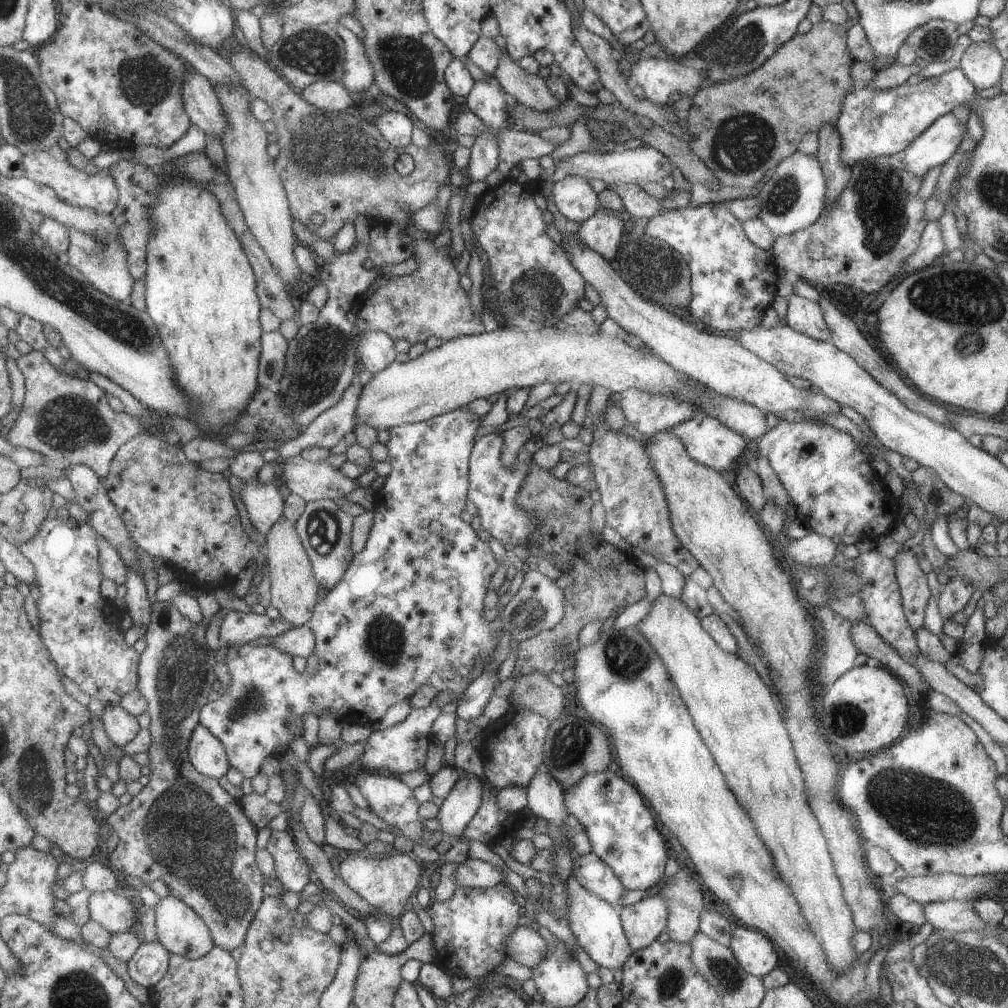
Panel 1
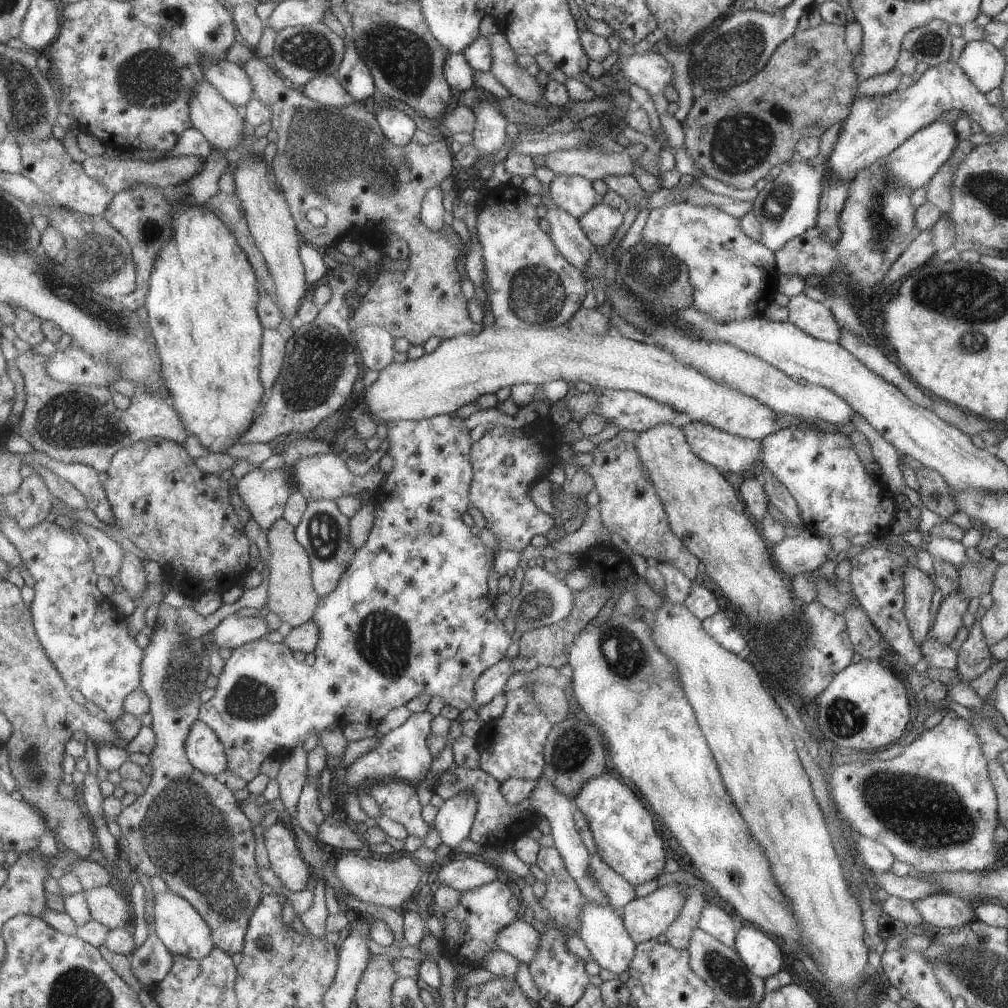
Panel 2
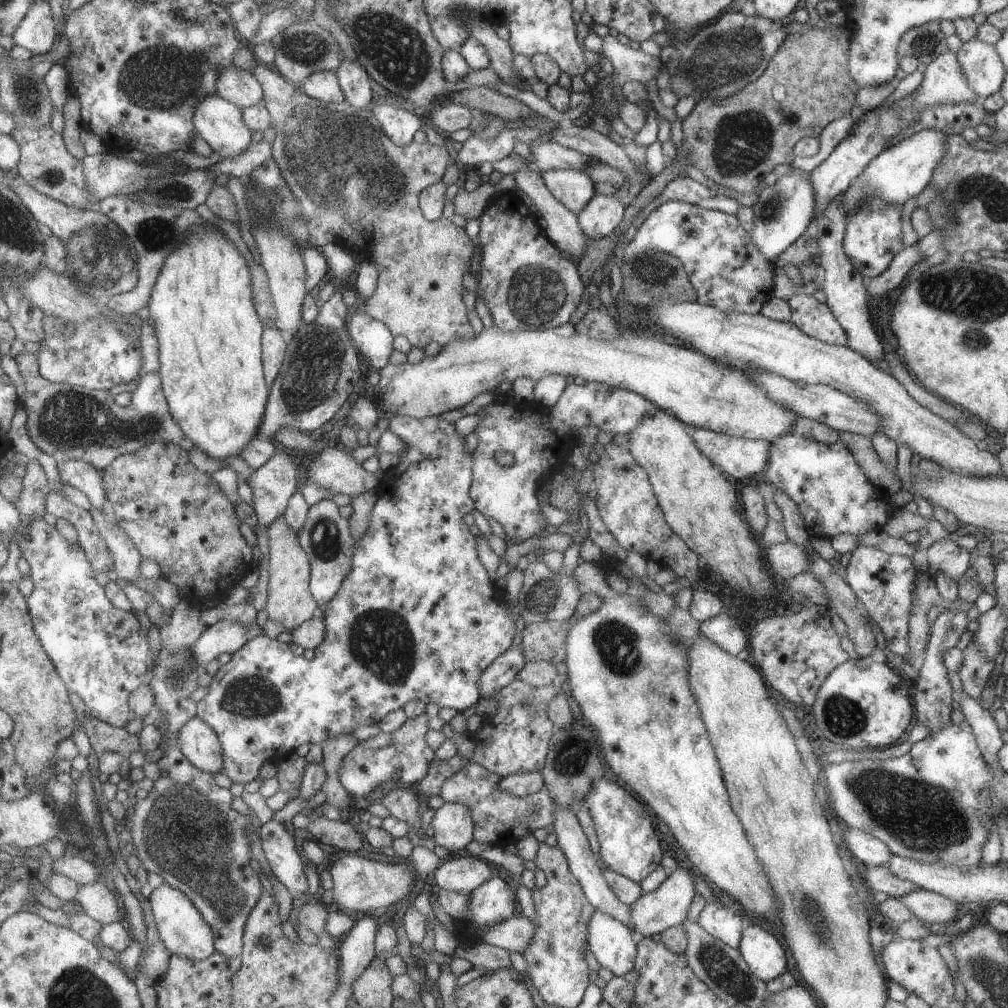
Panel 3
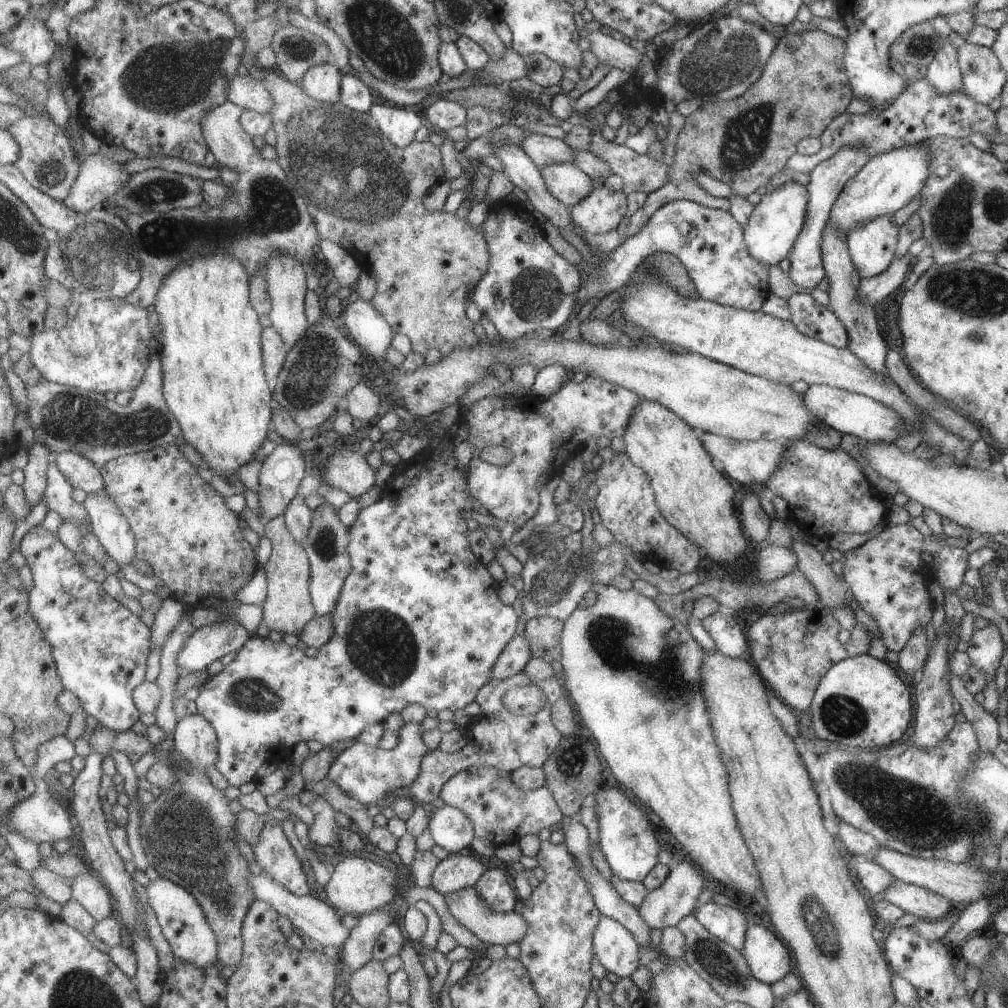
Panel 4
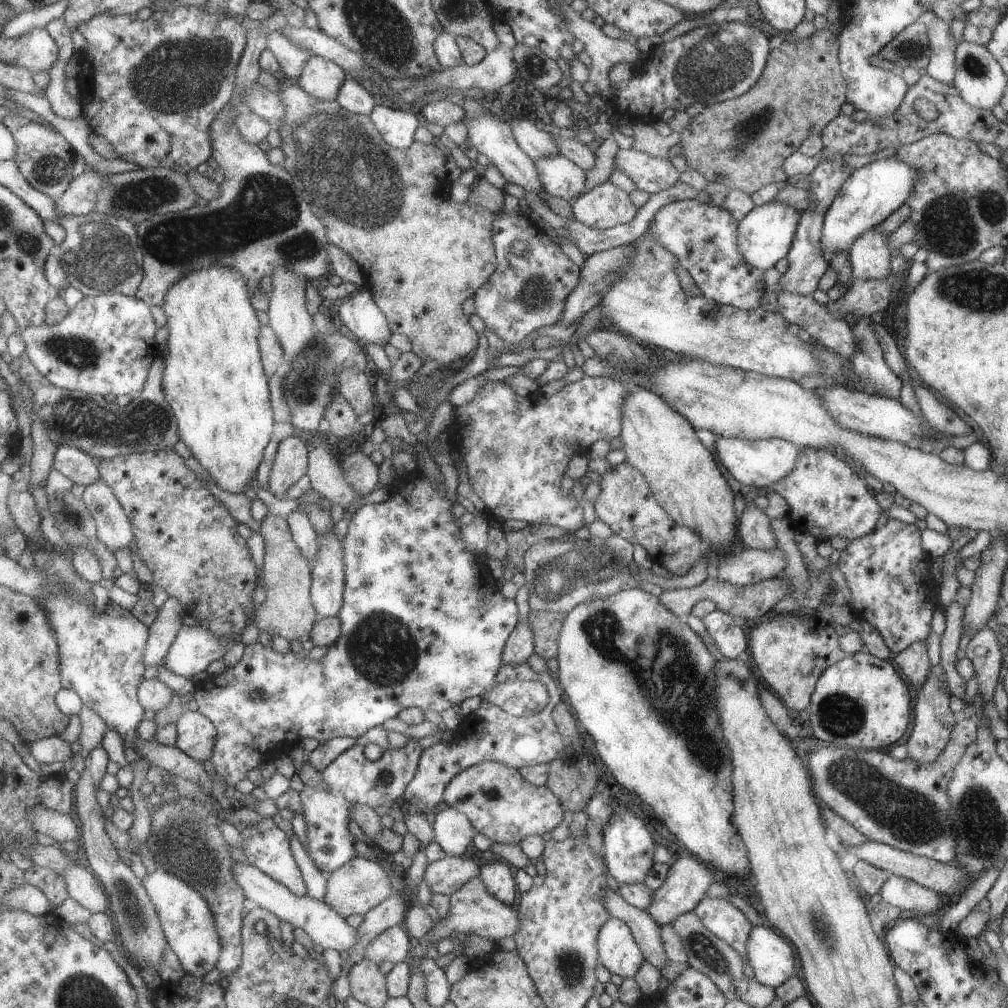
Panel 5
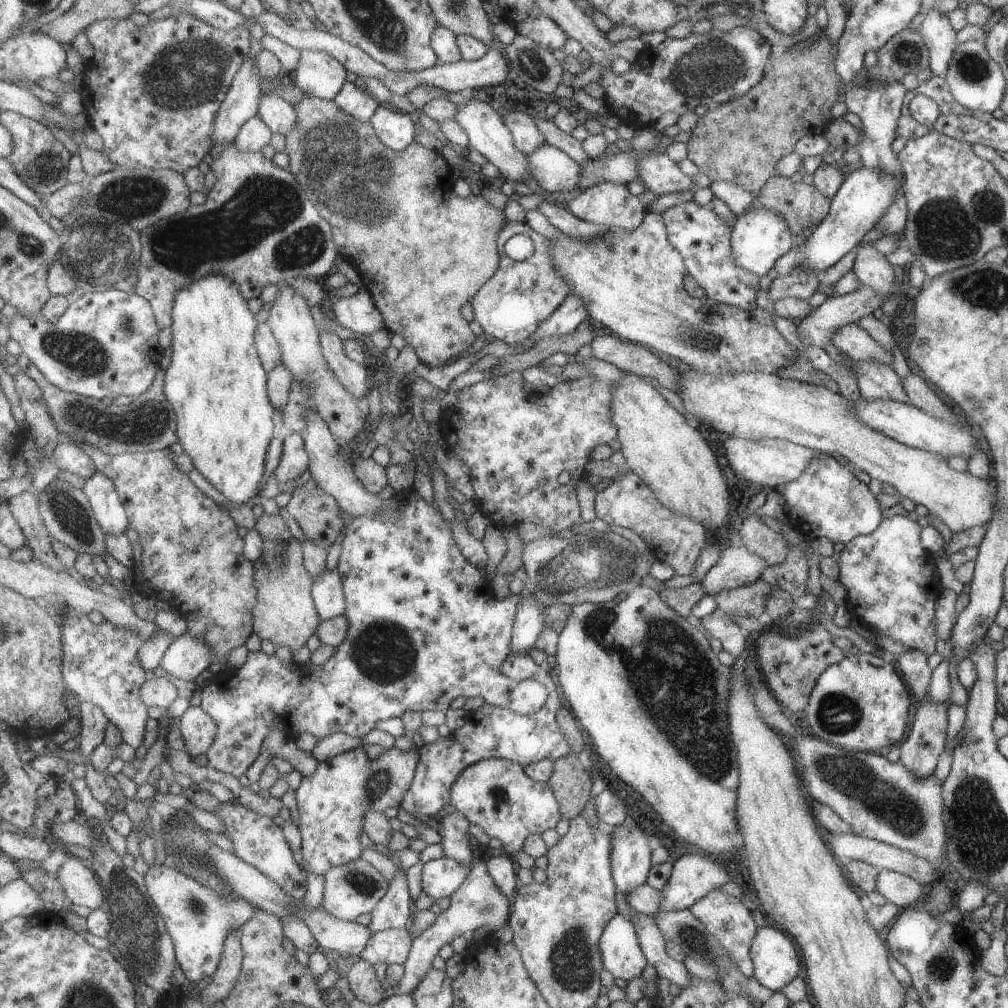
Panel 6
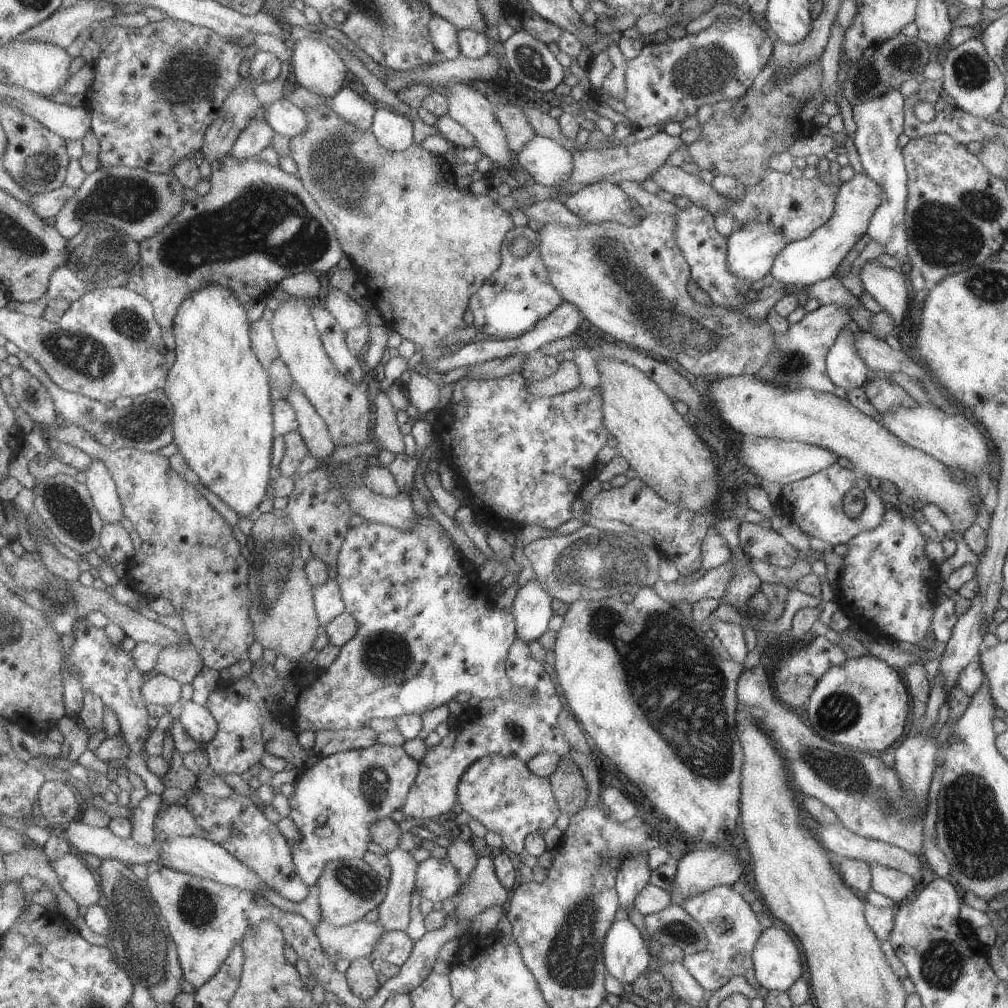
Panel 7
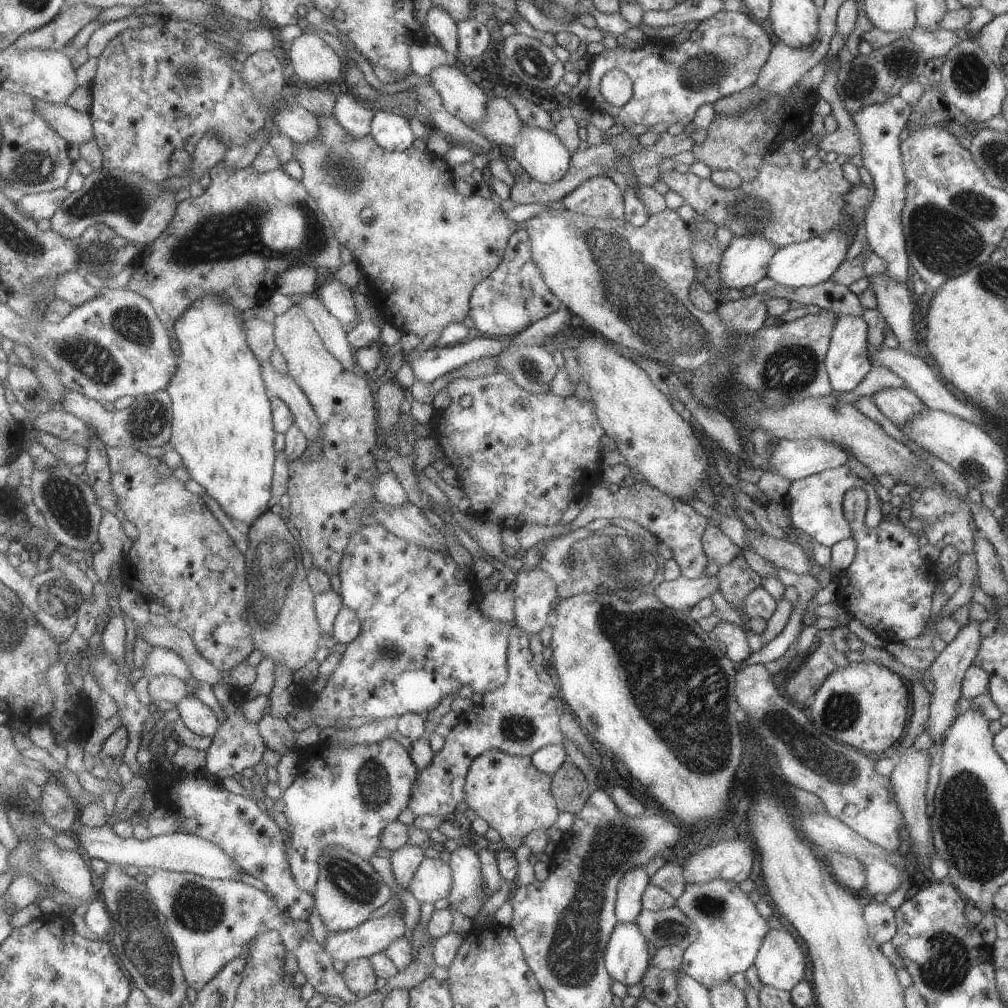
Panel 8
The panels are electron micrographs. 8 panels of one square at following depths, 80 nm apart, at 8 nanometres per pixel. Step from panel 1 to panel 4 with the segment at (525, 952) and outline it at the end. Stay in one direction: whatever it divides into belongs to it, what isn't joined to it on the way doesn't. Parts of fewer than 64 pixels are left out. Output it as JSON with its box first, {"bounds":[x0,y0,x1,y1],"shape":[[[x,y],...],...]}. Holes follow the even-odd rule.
{"bounds":[444,887,529,945],"shape":[[[476,887],[444,894],[445,902],[448,905],[450,914],[479,940],[489,945],[503,945],[519,943],[526,937],[529,930],[529,923],[522,915],[512,913],[496,913],[489,909],[479,896]]]}

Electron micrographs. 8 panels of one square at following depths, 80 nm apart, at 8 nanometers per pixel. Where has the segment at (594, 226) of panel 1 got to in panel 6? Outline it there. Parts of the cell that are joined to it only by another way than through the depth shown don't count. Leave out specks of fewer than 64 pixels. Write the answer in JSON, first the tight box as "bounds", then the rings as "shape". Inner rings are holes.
{"bounds":[567,181,646,231],"shape":[[[609,181],[598,182],[583,189],[580,195],[567,204],[567,210],[582,221],[601,225],[608,229],[624,229],[632,231],[640,226],[646,212],[645,206],[639,202],[637,196],[631,195],[625,185]]]}

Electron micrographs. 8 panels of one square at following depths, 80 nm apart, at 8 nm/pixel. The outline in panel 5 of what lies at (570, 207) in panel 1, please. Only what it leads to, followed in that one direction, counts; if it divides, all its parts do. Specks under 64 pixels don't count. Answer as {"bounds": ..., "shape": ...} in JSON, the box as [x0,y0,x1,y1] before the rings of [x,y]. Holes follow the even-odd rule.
{"bounds":[535,154,585,202],"shape":[[[563,154],[535,160],[548,194],[571,202],[581,195],[585,186],[585,171]]]}

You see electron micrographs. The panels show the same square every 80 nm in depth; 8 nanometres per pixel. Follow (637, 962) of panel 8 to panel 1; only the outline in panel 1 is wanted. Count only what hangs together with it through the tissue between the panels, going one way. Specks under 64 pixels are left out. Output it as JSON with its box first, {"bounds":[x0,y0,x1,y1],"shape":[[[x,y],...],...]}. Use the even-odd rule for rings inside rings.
{"bounds":[566,874,632,969],"shape":[[[575,874],[567,880],[568,885],[568,918],[566,919],[570,930],[573,932],[577,942],[597,966],[610,969],[620,969],[624,960],[628,958],[632,950],[628,945],[628,939],[624,935],[623,922],[619,922],[619,915],[613,906],[606,900],[589,892]]]}

